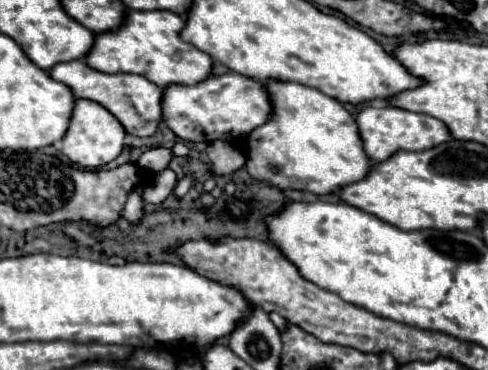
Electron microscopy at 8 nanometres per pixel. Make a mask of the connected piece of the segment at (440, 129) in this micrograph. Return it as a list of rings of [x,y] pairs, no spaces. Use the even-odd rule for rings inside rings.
[[[365,107],[355,119],[361,131],[363,147],[373,163],[387,161],[397,151],[425,151],[451,139],[451,133],[443,121],[399,107]]]

